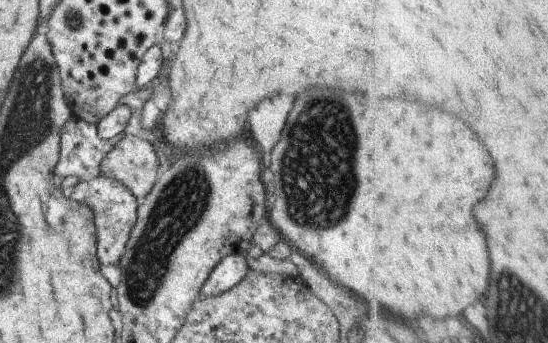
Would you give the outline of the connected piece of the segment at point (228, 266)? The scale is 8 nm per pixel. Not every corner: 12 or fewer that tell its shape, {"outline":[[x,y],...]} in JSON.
{"outline":[[245,254],[222,258],[210,270],[200,299],[233,287],[249,269]]}

